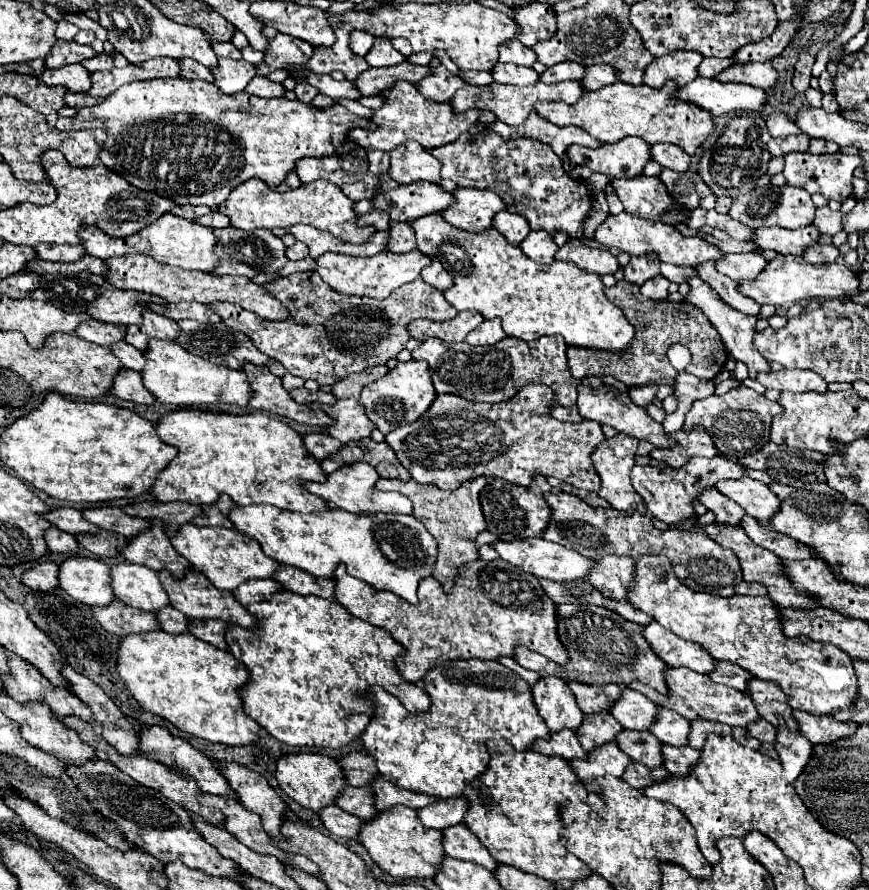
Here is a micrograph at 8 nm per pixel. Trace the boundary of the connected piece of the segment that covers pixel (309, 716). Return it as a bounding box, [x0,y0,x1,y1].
[227,590,431,748]

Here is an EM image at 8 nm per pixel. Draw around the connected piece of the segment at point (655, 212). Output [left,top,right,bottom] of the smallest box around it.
[611,176,691,226]

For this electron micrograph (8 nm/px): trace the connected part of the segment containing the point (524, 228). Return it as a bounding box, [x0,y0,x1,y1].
[495,210,531,244]

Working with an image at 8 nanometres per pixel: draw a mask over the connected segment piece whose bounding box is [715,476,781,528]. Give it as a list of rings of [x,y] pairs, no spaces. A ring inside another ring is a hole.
[[[741,478],[741,480],[723,480],[715,486],[721,494],[737,502],[747,514],[763,522],[763,526],[771,526],[771,518],[781,510],[779,498],[769,490],[769,486],[753,480],[753,478]]]

